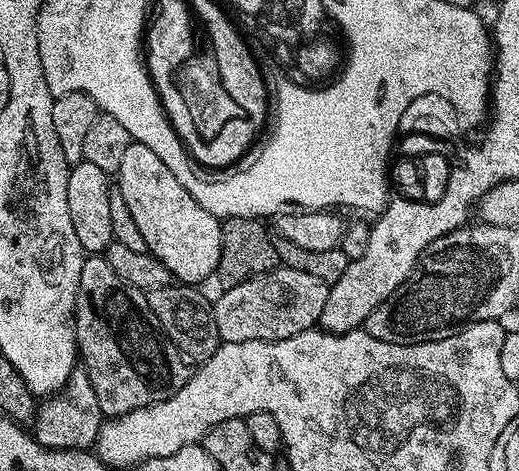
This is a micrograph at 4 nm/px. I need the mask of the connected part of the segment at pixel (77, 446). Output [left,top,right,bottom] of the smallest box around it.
[33,369,105,451]

